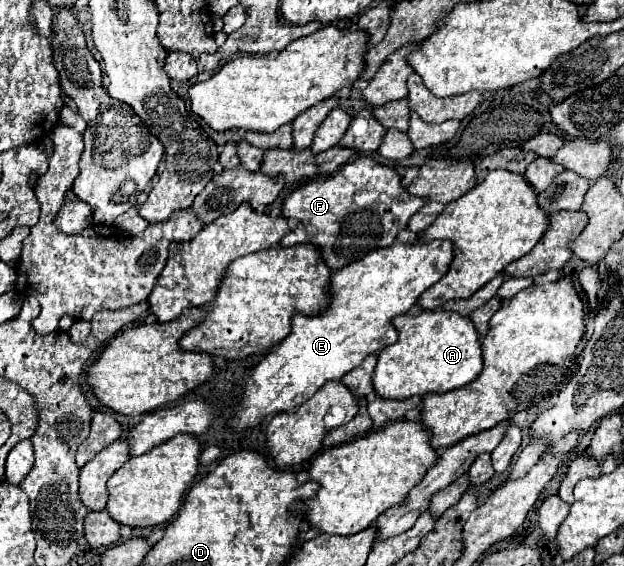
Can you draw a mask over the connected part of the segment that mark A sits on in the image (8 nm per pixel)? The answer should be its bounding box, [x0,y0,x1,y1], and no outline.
[373,309,483,399]

